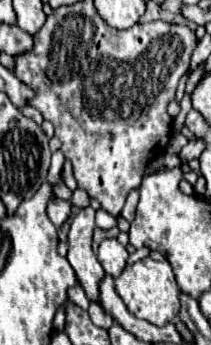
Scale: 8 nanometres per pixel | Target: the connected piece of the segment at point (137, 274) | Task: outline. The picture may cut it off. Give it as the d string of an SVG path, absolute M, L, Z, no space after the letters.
M144 258L132 266L126 266L124 272L116 278L116 292L124 300L126 308L142 320L148 320L154 326L164 326L178 316L180 310L180 288L176 284L176 276L172 266L164 262L156 262L152 258Z

